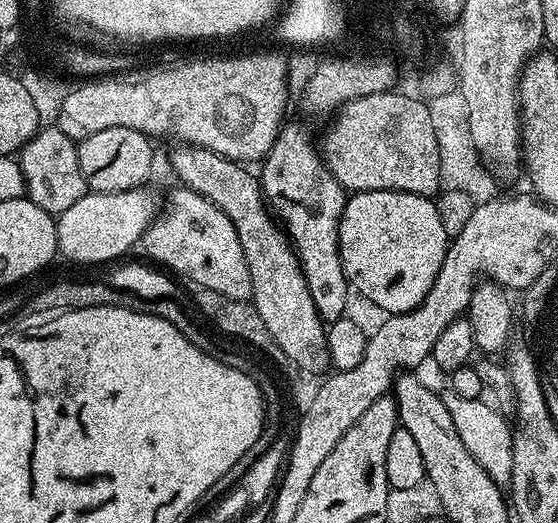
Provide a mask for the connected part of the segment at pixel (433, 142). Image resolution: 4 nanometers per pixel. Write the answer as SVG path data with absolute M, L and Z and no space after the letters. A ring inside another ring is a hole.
M393 89L370 93L370 97L358 97L335 112L332 128L324 135L322 154L330 173L344 186L345 192L405 191L432 197L440 191L438 142L428 103L415 94L399 95L398 92Z

